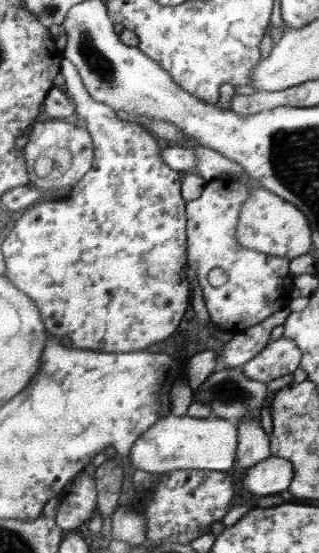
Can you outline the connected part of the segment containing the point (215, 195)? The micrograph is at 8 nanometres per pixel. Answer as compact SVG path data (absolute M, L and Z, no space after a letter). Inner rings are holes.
M216 178L205 184L202 194L196 200L186 202L185 215L186 223L186 254L188 256L188 269L195 271L200 291L205 301L205 306L209 315L209 320L218 329L232 334L242 333L246 328L250 328L263 322L268 316L274 315L288 306L290 293L293 290L293 278L290 275L290 259L270 256L268 254L256 252L242 248L236 242L236 225L238 225L238 213L242 203L248 197L249 188L244 180L228 178ZM212 268L222 268L226 272L227 282L219 287L213 287L208 282L208 273Z

